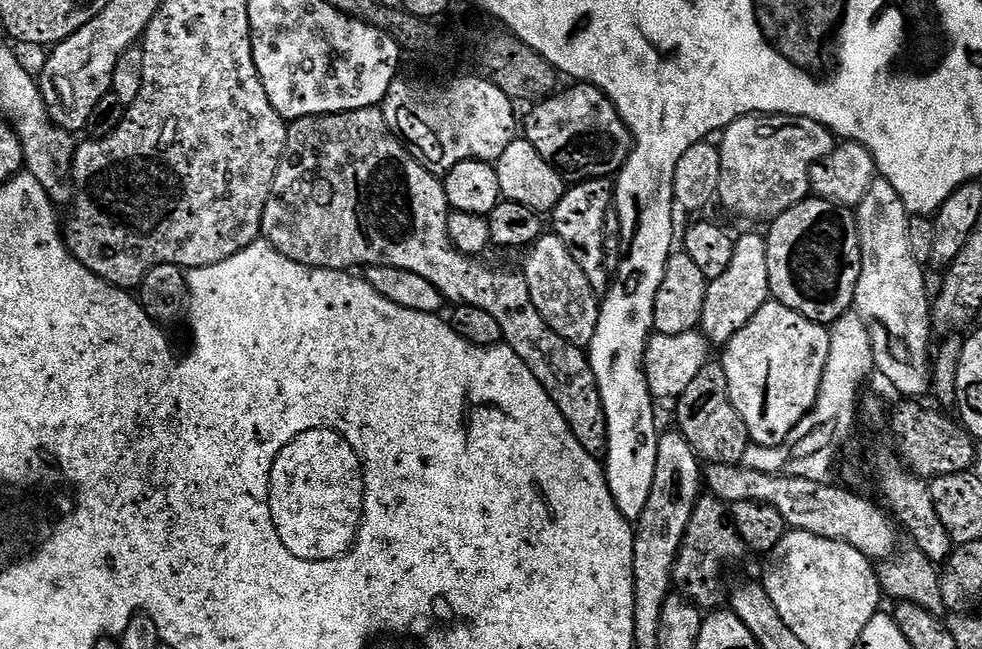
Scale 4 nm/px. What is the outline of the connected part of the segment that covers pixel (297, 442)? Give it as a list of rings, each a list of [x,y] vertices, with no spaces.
[[[315,428],[298,434],[276,456],[270,474],[268,501],[278,538],[282,538],[282,546],[286,546],[294,558],[337,560],[352,547],[364,518],[364,470],[358,454],[344,436],[329,428]]]

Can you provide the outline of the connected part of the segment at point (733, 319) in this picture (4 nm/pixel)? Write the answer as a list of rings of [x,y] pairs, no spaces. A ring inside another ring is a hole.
[[[748,232],[745,236],[737,235],[735,241],[734,258],[730,258],[730,266],[726,266],[726,271],[719,278],[708,282],[700,328],[709,341],[716,336],[725,336],[728,340],[738,334],[738,330],[742,330],[742,326],[746,326],[746,322],[750,322],[750,318],[768,303],[772,294],[767,239],[761,233],[759,236],[756,232]]]

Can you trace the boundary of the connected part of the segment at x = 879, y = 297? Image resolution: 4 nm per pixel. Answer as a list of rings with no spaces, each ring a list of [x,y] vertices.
[[[883,178],[873,180],[870,190],[862,198],[862,202],[855,209],[856,229],[860,239],[860,253],[862,266],[856,287],[854,311],[862,318],[866,330],[870,334],[872,343],[872,363],[875,371],[881,372],[904,398],[920,398],[923,392],[930,388],[930,350],[934,329],[930,315],[930,292],[924,285],[925,269],[914,258],[910,251],[910,230],[908,217],[910,213],[898,198],[894,186],[890,186]]]

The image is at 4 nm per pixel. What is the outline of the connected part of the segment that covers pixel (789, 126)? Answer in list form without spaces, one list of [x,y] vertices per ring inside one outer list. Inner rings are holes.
[[[779,114],[741,116],[723,129],[720,138],[721,180],[716,190],[719,202],[740,216],[765,222],[809,199],[810,170],[834,147],[834,137],[826,126],[810,118]]]

